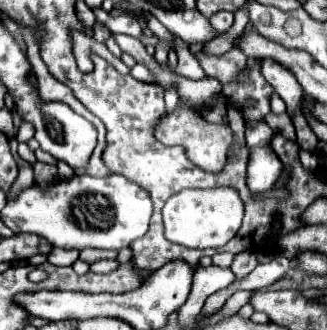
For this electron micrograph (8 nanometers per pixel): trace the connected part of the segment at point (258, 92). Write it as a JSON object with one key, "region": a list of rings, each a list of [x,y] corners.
{"region":[[[254,60],[250,64],[250,82],[244,82],[242,86],[224,86],[222,94],[238,108],[248,124],[254,124],[264,120],[270,112],[270,96],[274,94],[274,88],[262,78],[260,62]]]}

